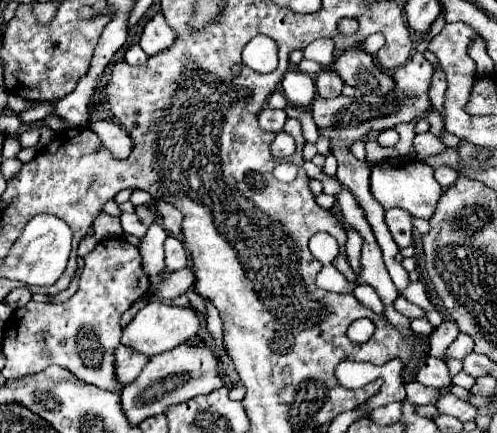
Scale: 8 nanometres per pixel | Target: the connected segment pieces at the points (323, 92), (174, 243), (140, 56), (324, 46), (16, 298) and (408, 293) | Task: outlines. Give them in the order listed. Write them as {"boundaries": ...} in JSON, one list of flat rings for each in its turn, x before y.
{"boundaries":[[[325,69,317,75,315,85,317,85,319,97,337,97,337,95,341,95,341,89,345,83,341,81,341,77,337,73,333,73,331,69]],[[171,235,165,239,165,265,169,271,179,271,187,267,187,253,183,249,183,243]],[[135,43,135,45,131,45,127,51,125,51,125,61,127,63,131,63,131,65,141,65,141,63,145,63,147,61,147,53]],[[329,39,313,41,305,49,305,59,313,59,313,61,317,61,321,65,329,65,333,61,333,41,329,41]],[[17,287,17,289,11,289,11,293,5,297,3,303,11,305,13,309,17,309,17,307,25,305,29,299,31,299,31,291,25,289,25,287]],[[421,281,411,283,411,285,409,285,401,295,403,295,405,299,409,299,411,303,419,305,419,307,425,309,425,311,431,311,431,309,433,309,433,305,431,305,431,301,427,299,427,293,425,293,425,287,423,287]]]}

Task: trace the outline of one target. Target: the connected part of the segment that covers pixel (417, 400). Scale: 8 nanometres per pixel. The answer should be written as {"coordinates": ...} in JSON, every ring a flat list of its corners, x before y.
{"coordinates":[[412,381,404,385,406,391,406,399,416,405,426,405,439,394,439,389,435,387,427,387,418,381]]}

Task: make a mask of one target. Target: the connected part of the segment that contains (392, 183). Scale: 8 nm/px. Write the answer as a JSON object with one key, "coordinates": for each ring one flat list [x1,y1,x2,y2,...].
{"coordinates":[[389,159,377,163,371,171,371,193,383,205,383,209,401,207,409,211,413,217,431,219,435,213,435,205,441,197,441,185,433,177,433,169,425,163,411,159]]}

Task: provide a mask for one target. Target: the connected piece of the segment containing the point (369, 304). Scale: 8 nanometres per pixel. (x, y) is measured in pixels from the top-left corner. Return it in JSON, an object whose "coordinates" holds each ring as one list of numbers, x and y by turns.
{"coordinates":[[357,285,353,289,353,295,359,299,359,303,363,303,367,309,371,309,373,313,381,315,383,317,383,311,385,311,385,305,383,301,379,299,379,295,375,293,375,289,371,285]]}

